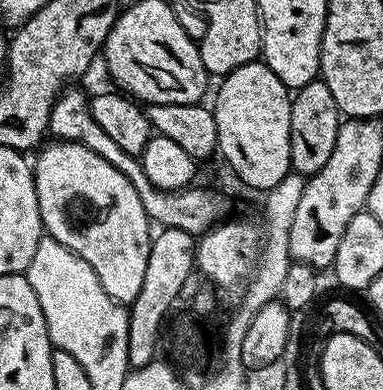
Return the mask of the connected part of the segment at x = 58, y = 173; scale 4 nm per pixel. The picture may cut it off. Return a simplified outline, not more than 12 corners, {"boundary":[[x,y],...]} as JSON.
{"boundary":[[51,141],[33,159],[44,232],[109,297],[141,293],[153,227],[121,169]]}

